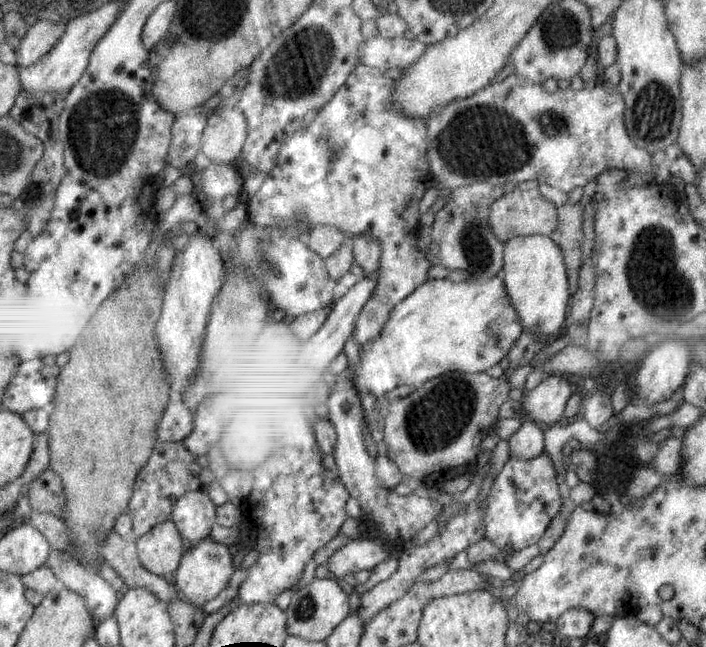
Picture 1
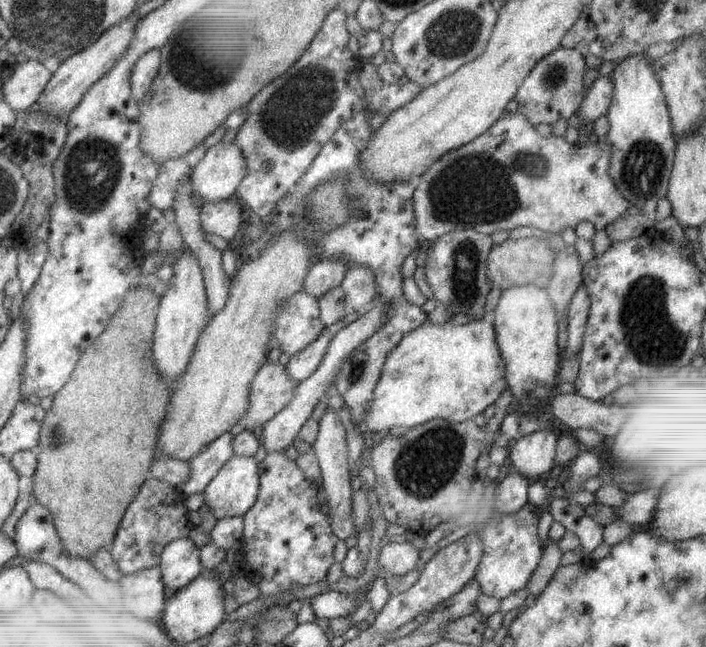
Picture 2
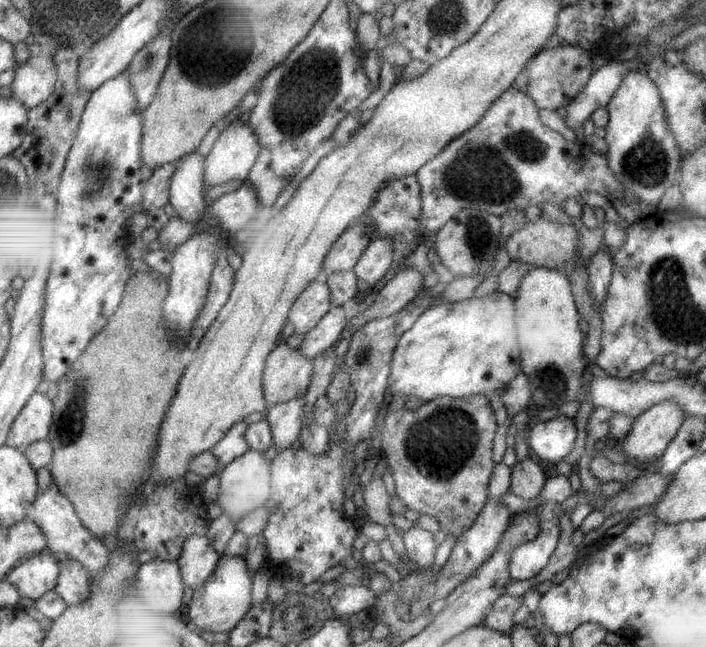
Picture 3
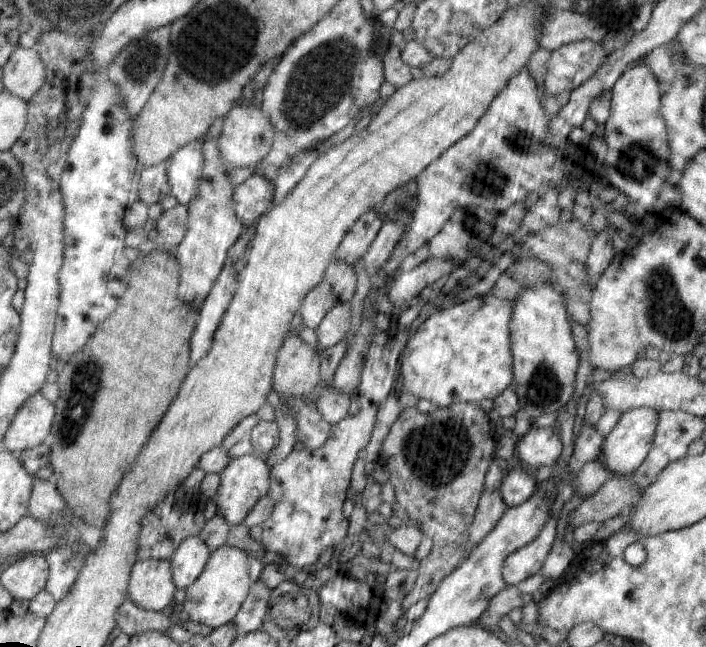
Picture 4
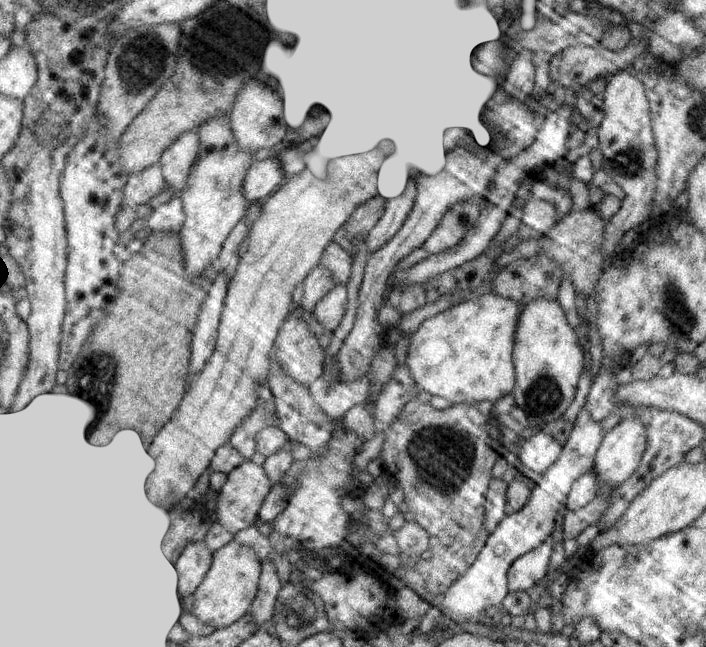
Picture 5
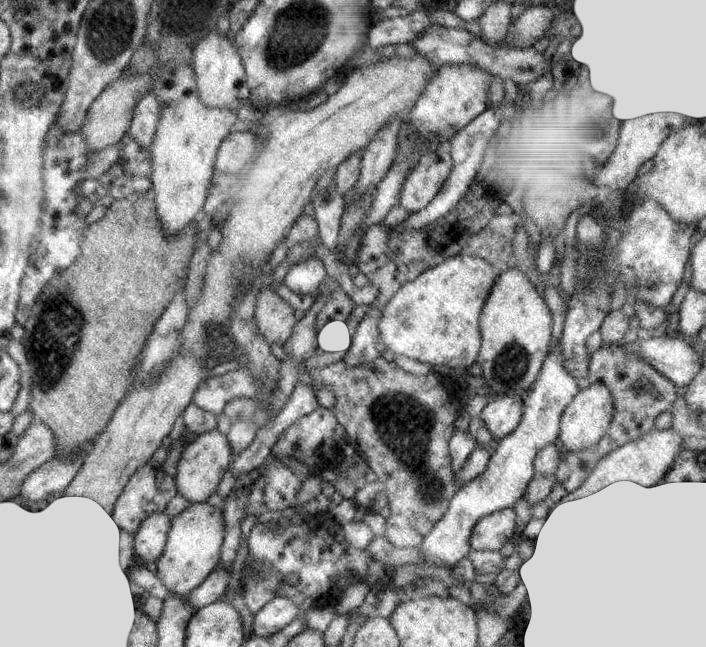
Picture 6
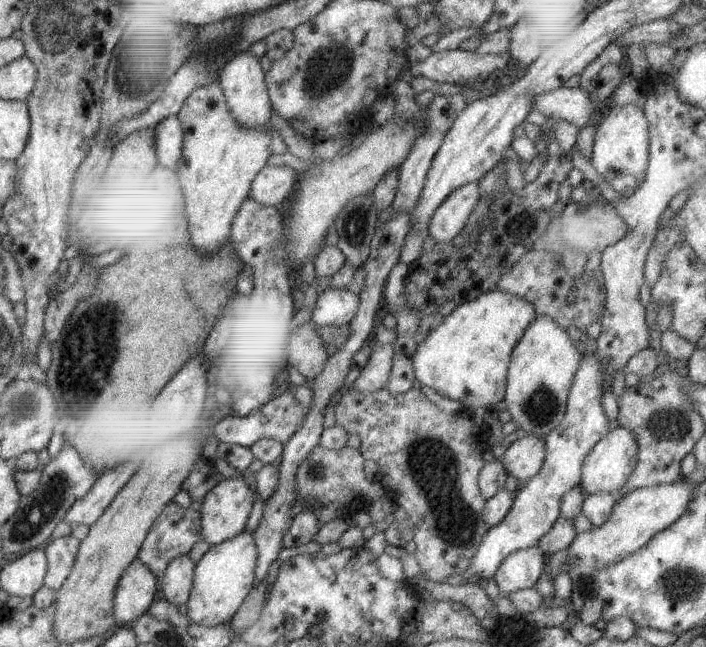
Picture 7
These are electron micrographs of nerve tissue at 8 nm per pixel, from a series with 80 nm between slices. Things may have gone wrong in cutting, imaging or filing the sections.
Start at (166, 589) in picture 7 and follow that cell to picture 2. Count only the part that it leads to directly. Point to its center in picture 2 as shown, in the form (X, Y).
(180, 562)

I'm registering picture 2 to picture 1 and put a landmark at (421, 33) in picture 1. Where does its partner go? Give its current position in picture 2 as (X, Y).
(414, 79)

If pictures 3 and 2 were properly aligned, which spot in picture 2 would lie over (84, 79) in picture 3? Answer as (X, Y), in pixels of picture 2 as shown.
(70, 83)

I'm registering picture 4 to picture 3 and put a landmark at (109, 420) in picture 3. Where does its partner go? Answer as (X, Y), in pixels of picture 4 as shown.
(111, 420)

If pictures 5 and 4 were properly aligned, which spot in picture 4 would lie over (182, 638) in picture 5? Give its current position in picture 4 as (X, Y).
(175, 637)

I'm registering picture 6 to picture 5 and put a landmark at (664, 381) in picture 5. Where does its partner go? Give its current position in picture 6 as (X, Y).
(635, 341)

